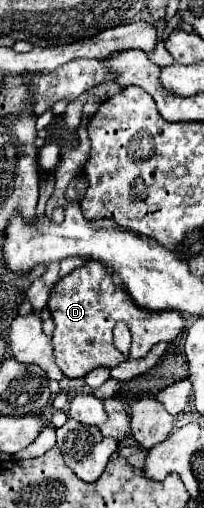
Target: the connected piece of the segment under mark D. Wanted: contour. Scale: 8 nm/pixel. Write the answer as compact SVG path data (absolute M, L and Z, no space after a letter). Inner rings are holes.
M86 262L84 266L72 270L68 276L60 278L50 292L48 310L56 324L52 336L54 358L58 368L68 378L82 378L100 366L114 368L126 360L144 358L154 344L172 342L178 338L186 324L180 312L148 312L136 306L124 288L114 286L108 270L100 266L100 262ZM118 322L124 322L132 332L132 346L128 354L118 352L112 342L112 330Z

